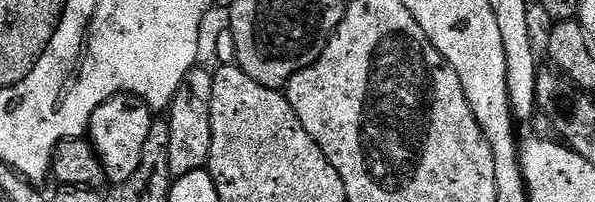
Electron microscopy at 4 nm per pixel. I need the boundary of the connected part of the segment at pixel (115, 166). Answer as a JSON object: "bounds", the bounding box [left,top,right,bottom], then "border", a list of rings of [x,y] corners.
{"bounds":[87,94,153,186],"border":[[[118,94],[105,100],[93,112],[91,123],[87,126],[89,141],[103,165],[103,177],[111,186],[120,186],[141,164],[141,151],[145,140],[149,140],[149,128],[153,121],[153,112],[137,96]]]}

